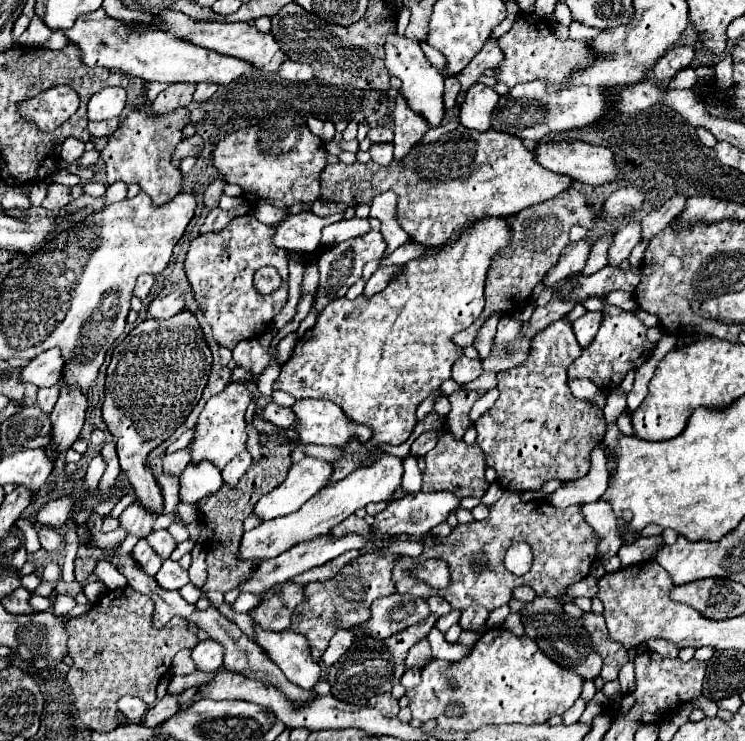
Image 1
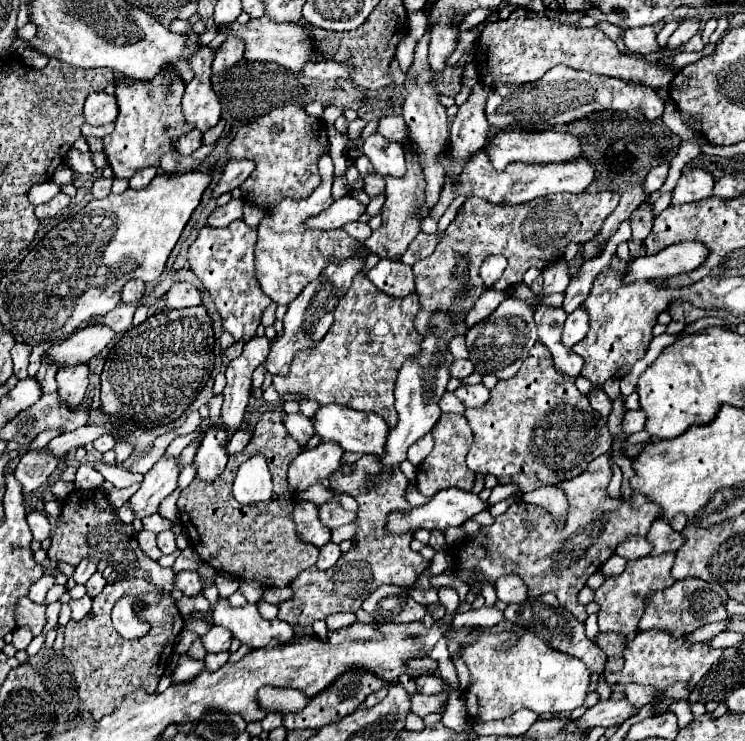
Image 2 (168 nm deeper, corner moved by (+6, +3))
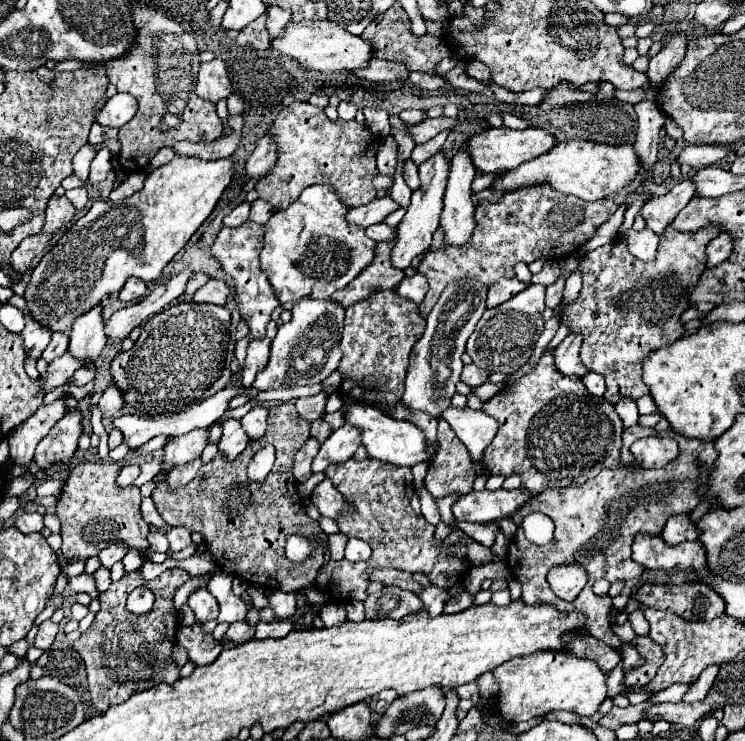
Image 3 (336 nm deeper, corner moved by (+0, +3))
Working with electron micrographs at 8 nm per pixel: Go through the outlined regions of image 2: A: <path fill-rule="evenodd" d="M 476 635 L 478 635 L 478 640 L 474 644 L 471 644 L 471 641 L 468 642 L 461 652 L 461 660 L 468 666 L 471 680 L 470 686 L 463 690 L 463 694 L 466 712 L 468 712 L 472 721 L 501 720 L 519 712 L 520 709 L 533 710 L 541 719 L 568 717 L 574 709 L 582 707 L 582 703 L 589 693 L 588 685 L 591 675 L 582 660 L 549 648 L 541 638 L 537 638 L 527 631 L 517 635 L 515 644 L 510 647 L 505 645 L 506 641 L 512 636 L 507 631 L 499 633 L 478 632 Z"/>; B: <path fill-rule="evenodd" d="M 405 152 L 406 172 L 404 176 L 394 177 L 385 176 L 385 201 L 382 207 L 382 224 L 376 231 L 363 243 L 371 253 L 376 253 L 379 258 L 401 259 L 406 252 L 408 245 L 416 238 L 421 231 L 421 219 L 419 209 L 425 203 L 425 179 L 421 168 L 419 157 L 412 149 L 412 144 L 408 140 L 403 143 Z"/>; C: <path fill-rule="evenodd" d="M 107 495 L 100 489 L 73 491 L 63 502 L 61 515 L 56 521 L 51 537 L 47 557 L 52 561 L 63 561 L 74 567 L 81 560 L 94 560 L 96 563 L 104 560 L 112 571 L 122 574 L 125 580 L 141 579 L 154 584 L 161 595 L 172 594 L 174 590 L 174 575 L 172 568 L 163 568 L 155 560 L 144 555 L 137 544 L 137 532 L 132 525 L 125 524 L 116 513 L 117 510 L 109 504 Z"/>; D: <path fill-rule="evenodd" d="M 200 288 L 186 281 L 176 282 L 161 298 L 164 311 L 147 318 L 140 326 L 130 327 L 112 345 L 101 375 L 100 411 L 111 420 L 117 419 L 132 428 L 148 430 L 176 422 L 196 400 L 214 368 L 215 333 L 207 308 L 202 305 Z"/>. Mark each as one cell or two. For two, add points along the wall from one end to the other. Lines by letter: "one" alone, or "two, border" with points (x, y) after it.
A: one
B: one
C: one
D: two, border (201, 305), (182, 307), (164, 311)

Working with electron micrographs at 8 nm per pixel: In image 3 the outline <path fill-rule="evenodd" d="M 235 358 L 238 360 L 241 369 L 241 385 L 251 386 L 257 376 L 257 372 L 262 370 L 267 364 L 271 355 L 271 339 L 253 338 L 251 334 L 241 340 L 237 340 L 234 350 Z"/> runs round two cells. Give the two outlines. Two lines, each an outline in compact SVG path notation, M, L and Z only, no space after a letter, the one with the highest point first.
M248 334L248 336L245 336L245 338L242 338L241 340L237 340L235 344L234 357L238 360L241 370L242 370L242 366L244 366L244 360L247 356L248 344L252 340L253 337L251 336L251 334Z
M253 338L248 344L247 356L244 360L244 366L241 370L241 385L251 386L257 376L257 372L262 370L267 364L269 355L271 355L271 339Z

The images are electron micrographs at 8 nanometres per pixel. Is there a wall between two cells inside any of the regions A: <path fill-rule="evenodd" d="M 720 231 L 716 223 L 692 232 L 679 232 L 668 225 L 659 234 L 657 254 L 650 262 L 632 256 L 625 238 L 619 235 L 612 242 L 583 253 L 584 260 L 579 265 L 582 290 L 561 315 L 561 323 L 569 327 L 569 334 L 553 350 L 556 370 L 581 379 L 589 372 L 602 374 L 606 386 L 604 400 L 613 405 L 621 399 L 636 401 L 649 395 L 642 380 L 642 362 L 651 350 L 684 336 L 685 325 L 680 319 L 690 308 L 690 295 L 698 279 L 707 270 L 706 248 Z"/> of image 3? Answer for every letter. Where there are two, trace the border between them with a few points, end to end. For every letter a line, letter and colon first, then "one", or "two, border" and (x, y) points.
A: two, border (569, 333), (577, 332), (581, 336), (579, 357), (589, 371)

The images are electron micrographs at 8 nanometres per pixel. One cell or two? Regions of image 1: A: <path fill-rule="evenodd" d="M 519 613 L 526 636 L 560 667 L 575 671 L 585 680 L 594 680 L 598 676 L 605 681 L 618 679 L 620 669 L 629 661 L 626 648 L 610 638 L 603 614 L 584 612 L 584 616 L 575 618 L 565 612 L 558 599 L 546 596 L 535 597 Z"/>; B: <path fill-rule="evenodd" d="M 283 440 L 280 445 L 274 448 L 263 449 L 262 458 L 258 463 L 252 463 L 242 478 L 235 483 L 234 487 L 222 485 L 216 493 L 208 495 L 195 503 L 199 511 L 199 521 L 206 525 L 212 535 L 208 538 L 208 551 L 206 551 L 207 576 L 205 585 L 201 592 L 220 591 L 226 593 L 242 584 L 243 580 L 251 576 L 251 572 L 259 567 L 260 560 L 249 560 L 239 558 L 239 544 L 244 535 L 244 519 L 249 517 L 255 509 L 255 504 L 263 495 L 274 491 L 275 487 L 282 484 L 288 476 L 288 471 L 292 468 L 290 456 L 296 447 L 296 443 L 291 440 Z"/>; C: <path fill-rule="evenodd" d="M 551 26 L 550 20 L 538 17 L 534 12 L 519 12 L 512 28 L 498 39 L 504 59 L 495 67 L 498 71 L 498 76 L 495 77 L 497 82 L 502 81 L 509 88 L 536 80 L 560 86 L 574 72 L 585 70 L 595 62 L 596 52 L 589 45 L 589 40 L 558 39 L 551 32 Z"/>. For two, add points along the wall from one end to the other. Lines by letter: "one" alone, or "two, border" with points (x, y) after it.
A: two, border (581, 618), (582, 625), (589, 634), (590, 642), (601, 657), (600, 675)
B: one
C: one

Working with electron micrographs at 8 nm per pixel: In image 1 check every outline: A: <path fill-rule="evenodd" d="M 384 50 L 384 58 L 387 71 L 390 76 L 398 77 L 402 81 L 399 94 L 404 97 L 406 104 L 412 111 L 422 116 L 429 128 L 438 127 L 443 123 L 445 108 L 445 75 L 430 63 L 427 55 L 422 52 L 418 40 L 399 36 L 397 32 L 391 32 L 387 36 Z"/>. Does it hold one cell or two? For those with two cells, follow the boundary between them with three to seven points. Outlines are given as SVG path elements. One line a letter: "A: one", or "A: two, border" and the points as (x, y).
A: one

